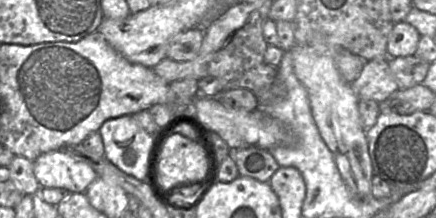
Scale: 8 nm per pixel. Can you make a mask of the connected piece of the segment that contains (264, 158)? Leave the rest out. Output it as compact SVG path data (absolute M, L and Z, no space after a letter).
M248 147L231 149L230 154L235 161L239 176L251 177L260 182L269 182L279 168L278 163L268 150Z

